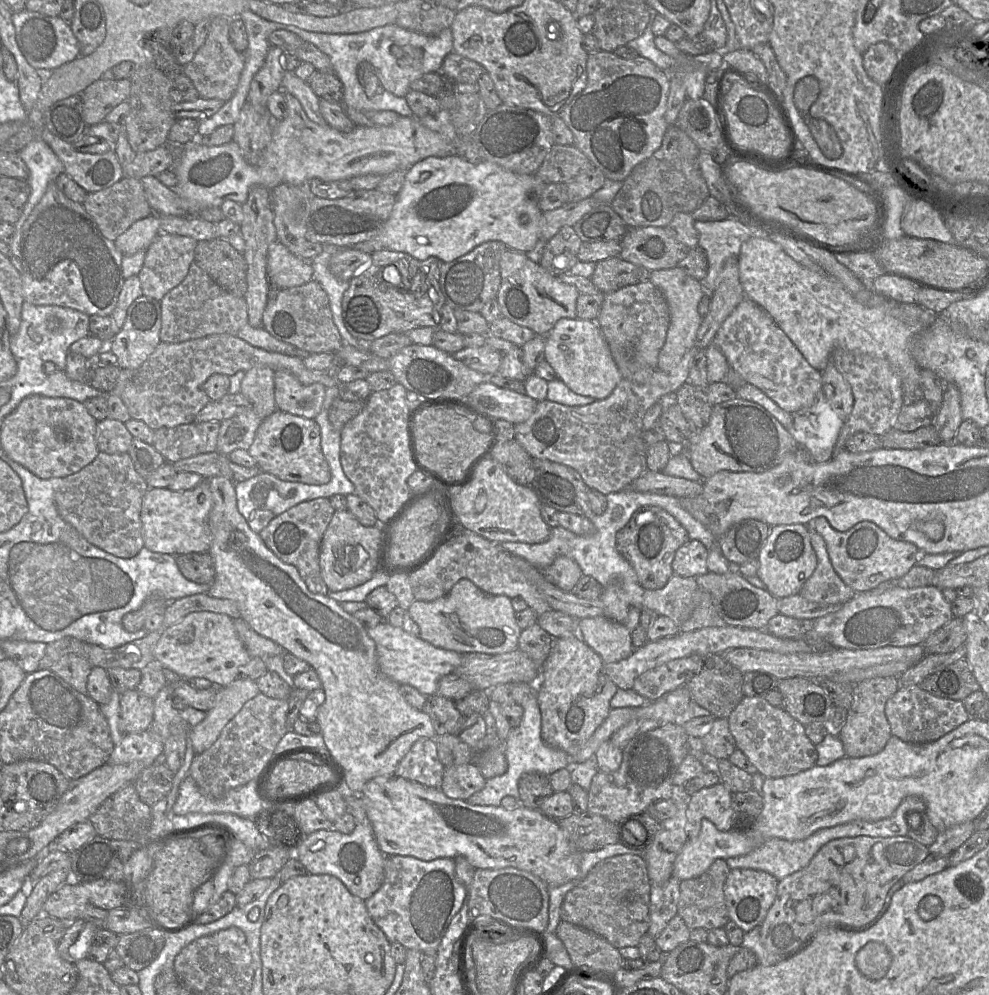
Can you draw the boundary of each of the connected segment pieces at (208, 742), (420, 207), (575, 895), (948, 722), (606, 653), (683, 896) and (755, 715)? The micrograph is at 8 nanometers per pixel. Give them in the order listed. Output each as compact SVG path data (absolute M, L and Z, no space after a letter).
M236 678L224 687L218 687L215 704L203 721L190 728L189 736L195 754L210 748L218 739L224 726L242 706L260 693L256 681Z
M457 154L427 157L406 171L403 187L396 194L392 212L378 235L349 248L370 255L378 250L393 250L419 261L436 257L441 262L451 262L488 241L500 241L514 251L529 252L541 239L543 212L537 205L536 191L542 183L536 174L517 174L485 160L472 164Z
M622 854L606 858L566 894L560 910L561 920L594 932L617 949L636 947L650 926L650 890L643 856Z
M919 685L900 686L887 700L885 714L892 735L911 744L936 741L971 718L963 701L935 696L923 690Z
M604 616L576 620L581 639L602 659L603 663L623 660L634 650L629 629L624 623Z
M716 859L700 876L680 882L678 915L690 930L704 928L709 931L724 928L730 920L724 895L724 884L730 870L726 860Z
M744 696L727 718L737 748L764 778L796 775L816 765L816 746L805 734L805 727L782 707L774 707L763 697Z

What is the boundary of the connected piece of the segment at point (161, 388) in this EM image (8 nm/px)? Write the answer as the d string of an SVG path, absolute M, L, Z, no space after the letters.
M218 334L181 343L160 342L149 358L132 373L129 382L121 394L121 399L126 405L132 419L144 422L154 431L162 427L171 428L190 424L194 422L197 414L210 402L204 390L204 383L210 376L224 374L231 377L238 371L247 372L258 366L267 366L273 371L286 370L304 385L318 382L327 388L336 385L338 382L335 373L314 372L306 368L303 358L268 352L246 343L237 336Z

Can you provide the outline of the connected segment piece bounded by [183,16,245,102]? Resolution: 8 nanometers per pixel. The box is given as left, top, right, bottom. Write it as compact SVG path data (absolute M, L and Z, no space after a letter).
M217 16L212 19L204 44L196 51L193 59L183 67L183 73L193 83L200 98L228 101L236 92L244 68L244 52L238 52L229 38L231 19Z

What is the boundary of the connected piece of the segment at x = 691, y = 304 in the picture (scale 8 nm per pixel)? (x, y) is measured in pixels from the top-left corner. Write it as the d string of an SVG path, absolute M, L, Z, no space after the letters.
M678 266L651 271L649 281L663 293L669 307L670 324L665 343L659 352L657 368L660 371L670 371L696 346L697 332L703 319L699 314L698 305L704 296L704 288L700 281L689 276Z

